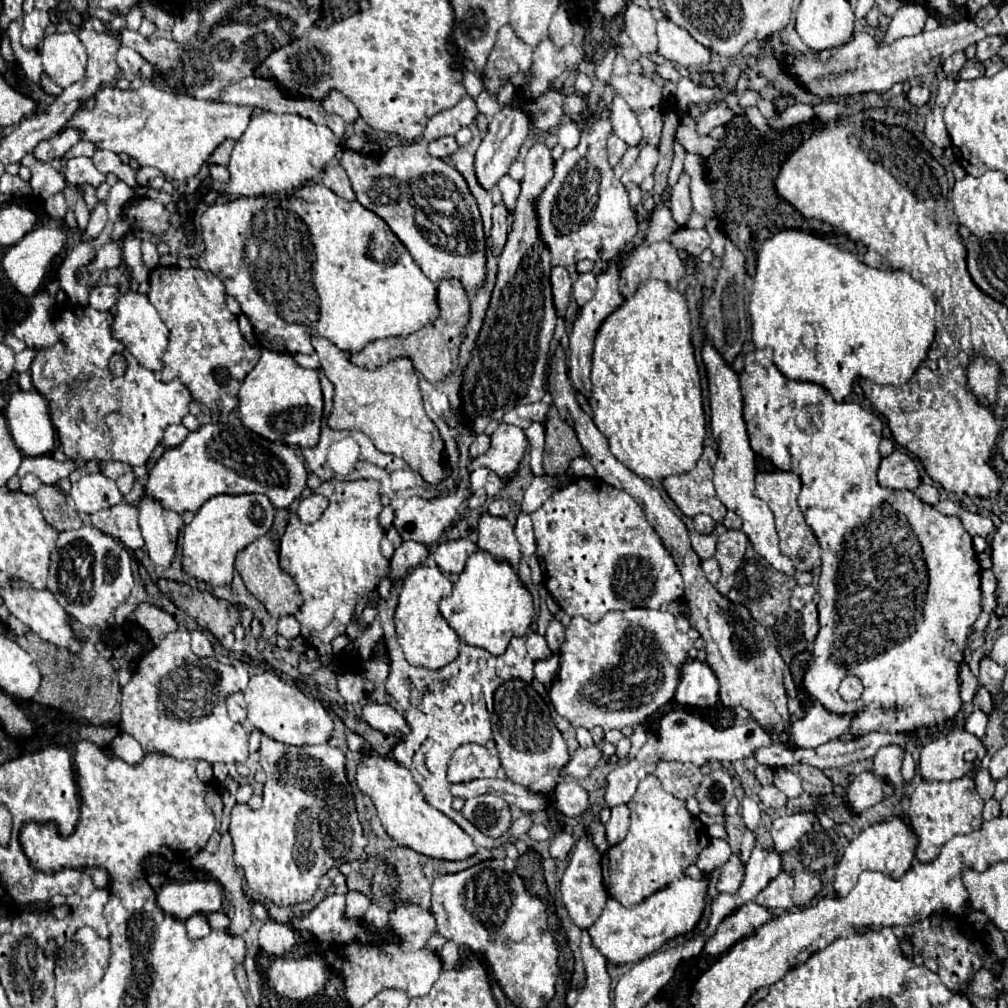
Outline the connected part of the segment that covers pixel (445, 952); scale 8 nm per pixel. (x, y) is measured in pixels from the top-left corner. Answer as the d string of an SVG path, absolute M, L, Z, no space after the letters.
M445 942L445 946L439 952L439 958L443 962L445 968L455 968L457 960L459 960L459 948L455 942Z

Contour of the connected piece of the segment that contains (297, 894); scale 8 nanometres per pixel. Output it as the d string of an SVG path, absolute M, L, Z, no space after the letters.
M261 734L261 746L259 746L259 764L263 768L263 772L267 774L267 782L263 784L263 804L259 810L249 810L247 804L237 804L233 806L231 810L231 828L227 828L227 834L231 836L231 842L233 842L233 860L235 860L235 866L243 870L245 874L245 882L249 886L249 890L253 890L255 894L259 894L261 898L273 902L275 906L291 906L291 904L297 904L297 902L307 902L315 896L315 892L319 890L319 880L333 868L333 866L341 866L345 862L353 862L357 860L361 854L363 854L363 848L367 844L367 838L361 830L361 824L357 820L357 810L355 810L355 802L353 802L353 792L351 792L351 786L347 782L347 776L345 776L345 752L333 744L321 744L321 746L287 746L287 744L281 744L277 740L271 740L267 736Z

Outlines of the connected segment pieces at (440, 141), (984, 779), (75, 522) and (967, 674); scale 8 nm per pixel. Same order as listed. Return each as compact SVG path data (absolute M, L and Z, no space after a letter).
M445 136L445 138L437 138L429 144L429 154L437 156L437 158L445 158L449 154L453 154L457 150L457 142L453 136Z
M977 770L975 774L975 786L977 786L977 792L983 800L989 800L993 796L993 780L989 776L987 770Z
M41 486L35 494L41 514L45 518L45 522L57 530L77 530L83 526L83 520L77 512L71 512L71 508L67 506L67 500L63 494L59 494L53 486Z
M963 664L961 672L959 672L959 688L961 688L961 700L963 702L971 702L979 690L979 682L977 678L971 674L969 666Z

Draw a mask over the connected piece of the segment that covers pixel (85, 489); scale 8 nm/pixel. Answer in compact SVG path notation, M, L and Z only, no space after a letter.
M101 472L83 474L81 480L71 486L69 496L75 502L75 508L81 516L95 514L105 506L115 506L123 500L123 494L119 492L117 484Z

